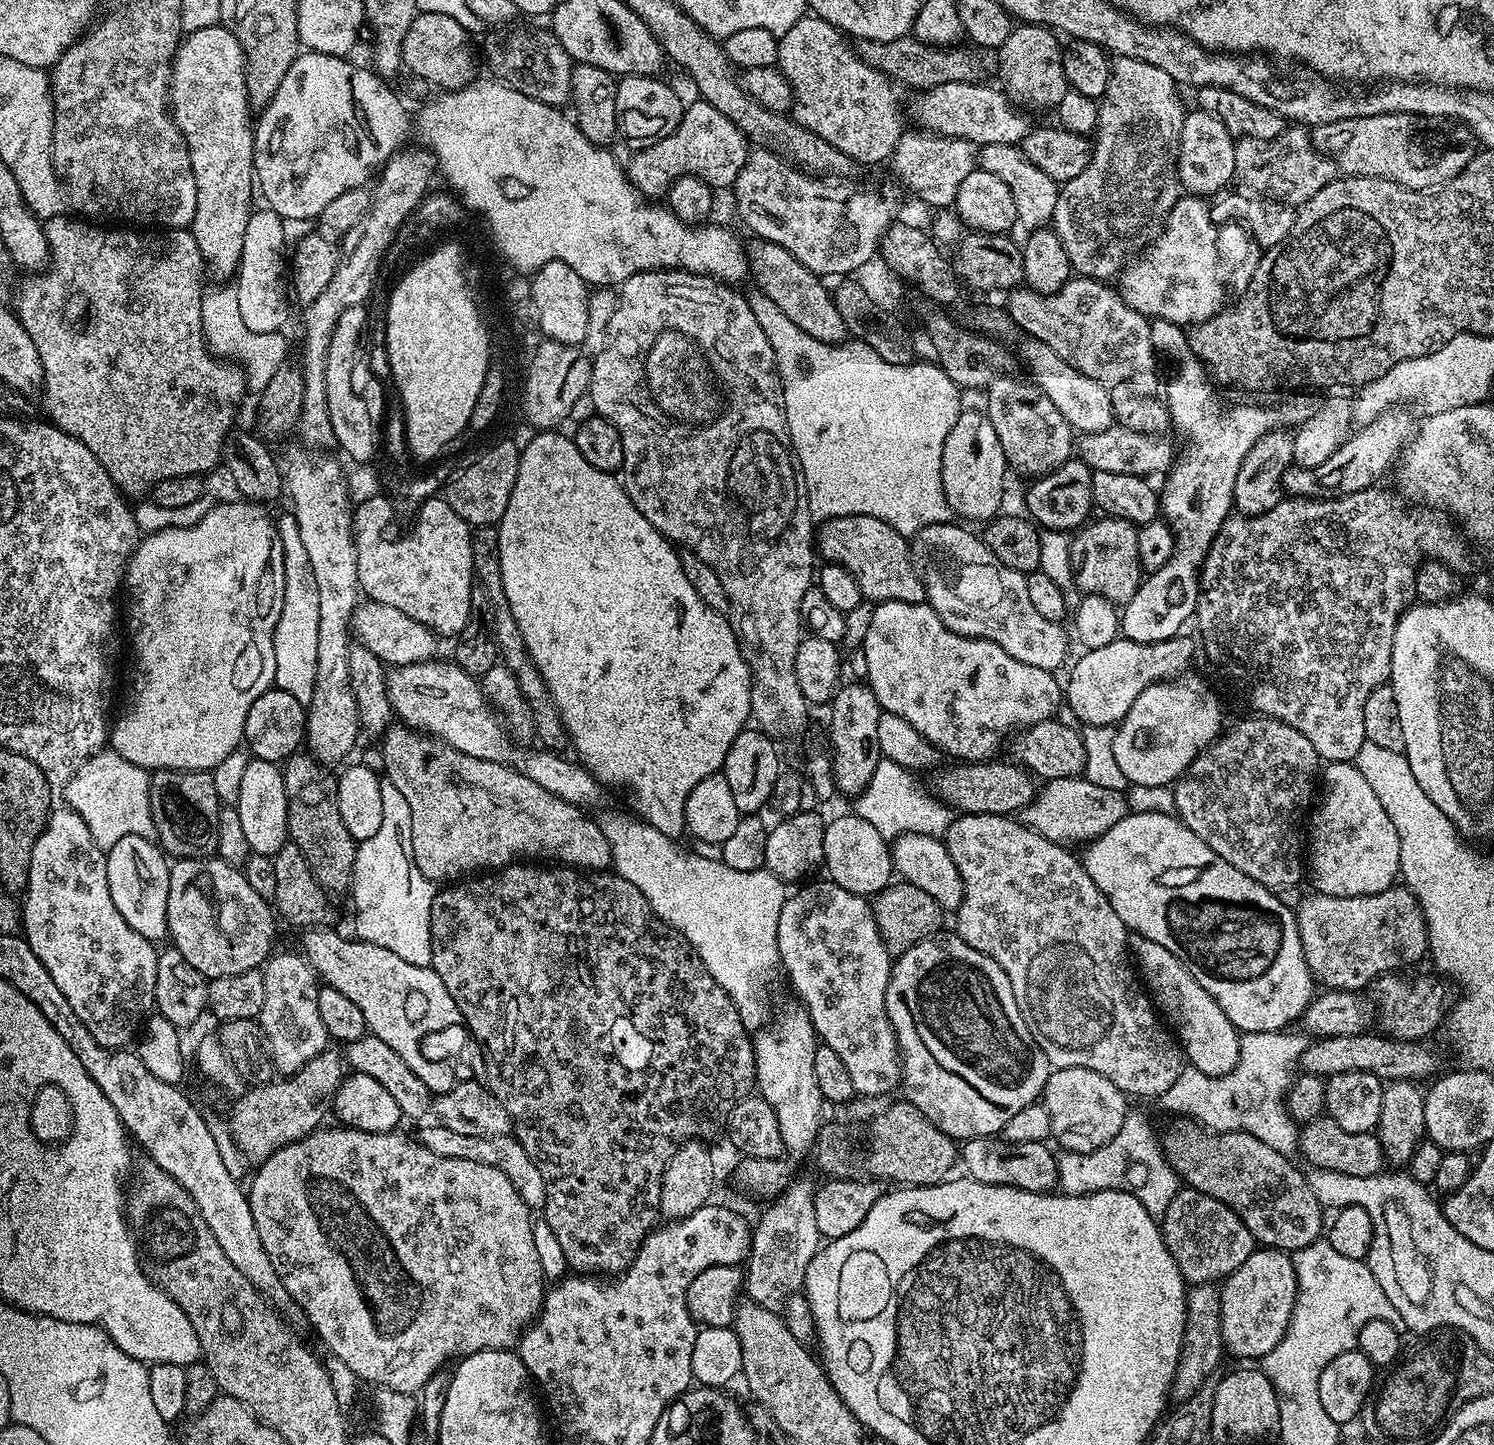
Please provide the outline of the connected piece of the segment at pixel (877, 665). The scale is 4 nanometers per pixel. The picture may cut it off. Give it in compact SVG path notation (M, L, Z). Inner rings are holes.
M879 601L862 647L869 666L866 683L874 690L881 709L900 715L941 753L949 752L960 762L983 762L995 757L1008 732L1053 719L1062 704L1062 684L1053 673L1010 658L994 642L950 630L927 602Z

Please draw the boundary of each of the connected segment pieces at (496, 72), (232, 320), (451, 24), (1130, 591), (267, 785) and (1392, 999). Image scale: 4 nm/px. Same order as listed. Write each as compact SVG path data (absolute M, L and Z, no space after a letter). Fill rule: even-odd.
M516 26L493 27L483 37L485 40L482 60L485 65L488 63L488 68L492 71L489 73L506 86L510 86L538 102L553 106L567 105L572 99L570 78L574 62L566 54L566 50L562 50L556 35L550 30L535 32L532 28L512 27Z
M209 287L202 298L202 330L208 343L208 349L215 356L239 364L244 370L247 391L258 394L267 386L270 378L274 378L278 366L282 366L289 359L288 344L279 332L256 334L251 331L245 325L241 311L238 310L238 294L235 287L216 287L220 288Z
M419 11L402 41L402 66L441 91L456 91L472 83L479 75L480 62L472 46L471 33L446 14Z
M1113 516L1099 519L1085 523L1079 529L1080 537L1072 540L1072 569L1076 575L1076 585L1081 593L1100 595L1115 606L1124 606L1134 598L1142 581L1137 525Z
M255 758L249 759L242 777L242 787L238 789L238 802L234 807L238 819L242 821L242 831L246 833L248 847L257 857L275 857L276 852L282 850L284 844L289 843L288 799L280 764L271 764Z
M1385 974L1378 977L1374 982L1376 988L1376 996L1374 995L1374 1008L1378 1013L1378 1028L1383 1035L1394 1040L1422 1040L1427 1041L1428 1035L1435 1030L1436 1027L1443 1025L1446 1020L1446 1013L1450 1008L1450 996L1448 1000L1448 992L1444 989L1445 981L1439 975L1432 976L1416 976L1412 981L1403 980L1400 974Z

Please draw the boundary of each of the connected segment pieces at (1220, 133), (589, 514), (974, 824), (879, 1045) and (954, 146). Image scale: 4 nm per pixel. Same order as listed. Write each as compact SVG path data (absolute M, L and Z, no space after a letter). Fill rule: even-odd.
M1199 110L1187 113L1182 122L1180 149L1176 169L1180 175L1180 187L1185 193L1201 198L1212 198L1215 192L1220 192L1228 183L1233 183L1236 167L1234 166L1234 150L1236 140L1214 118L1214 114L1206 114Z
M543 430L523 445L518 482L514 482L510 506L506 506L506 514L502 514L498 527L502 586L506 590L506 602L510 602L510 614L514 614L518 630L522 630L522 640L526 642L526 650L530 650L530 658L538 666L542 678L546 678L546 686L550 686L550 694L568 731L571 747L576 747L575 755L601 785L617 784L620 788L629 788L636 803L635 815L645 824L654 824L662 834L680 838L686 832L684 811L687 796L698 782L723 769L730 742L738 738L750 720L748 661L729 617L723 612L710 610L710 606L698 598L698 590L690 586L690 578L686 578L682 570L679 551L657 528L650 526L648 519L626 494L623 483L613 473L590 466L578 450L575 439L571 435L563 436L560 430Z
M960 814L953 819L952 825L949 826L942 839L950 850L950 858L954 858L954 866L958 866L958 874L964 883L964 897L960 907L954 912L954 916L956 916L955 935L960 936L970 946L974 946L974 950L994 958L994 962L998 962L998 966L1002 966L1002 970L1006 970L1006 978L1010 978L1010 986L1014 990L1018 1010L1022 1014L1034 1042L1038 1042L1038 1046L1046 1054L1049 1065L1053 1069L1094 1070L1098 1074L1110 1078L1110 1082L1114 1082L1114 1086L1118 1086L1118 1090L1122 1090L1129 1097L1152 1096L1152 1098L1158 1098L1166 1090L1170 1090L1170 1086L1174 1086L1182 1067L1181 1045L1177 1043L1173 1033L1166 1027L1165 1021L1158 1015L1143 983L1138 979L1137 969L1130 963L1128 927L1122 922L1122 918L1118 918L1118 914L1114 914L1114 906L1110 906L1106 894L1102 894L1102 890L1098 890L1098 886L1094 886L1094 878L1090 878L1090 874L1086 874L1083 863L1077 857L1075 860L1068 853L1071 851L1065 845L1048 841L1042 834L1020 824L1012 816Z
M823 878L816 880L813 884L808 884L805 888L800 888L796 893L789 895L785 899L782 906L782 914L778 914L778 954L780 955L779 967L788 971L788 980L792 983L792 988L796 991L795 999L799 1001L803 1007L808 1009L808 1017L814 1026L817 1037L826 1046L830 1046L830 1050L834 1050L834 1054L838 1054L838 1058L842 1058L842 1062L846 1065L846 1070L850 1074L850 1078L854 1078L854 1090L861 1097L876 1096L879 1092L888 1092L892 1087L901 1083L900 1079L900 1048L896 1045L896 1031L890 1026L890 1018L886 1014L886 986L890 982L890 974L892 973L893 957L888 955L884 940L880 937L880 931L876 928L876 919L872 913L872 905L867 899L858 894L850 893L836 885L833 880Z
M906 130L900 136L898 146L894 146L890 165L896 176L932 210L948 210L956 203L958 186L978 164L977 145L969 140L955 140L949 136L938 136L923 130Z

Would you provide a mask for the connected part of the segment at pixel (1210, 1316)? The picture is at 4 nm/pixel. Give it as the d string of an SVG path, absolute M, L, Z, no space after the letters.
M1215 1283L1193 1284L1188 1288L1186 1298L1186 1322L1184 1323L1184 1341L1178 1358L1176 1373L1172 1379L1173 1401L1179 1402L1190 1398L1194 1390L1204 1385L1205 1380L1217 1375L1216 1367L1220 1364L1220 1355L1226 1349L1220 1333L1220 1290Z

